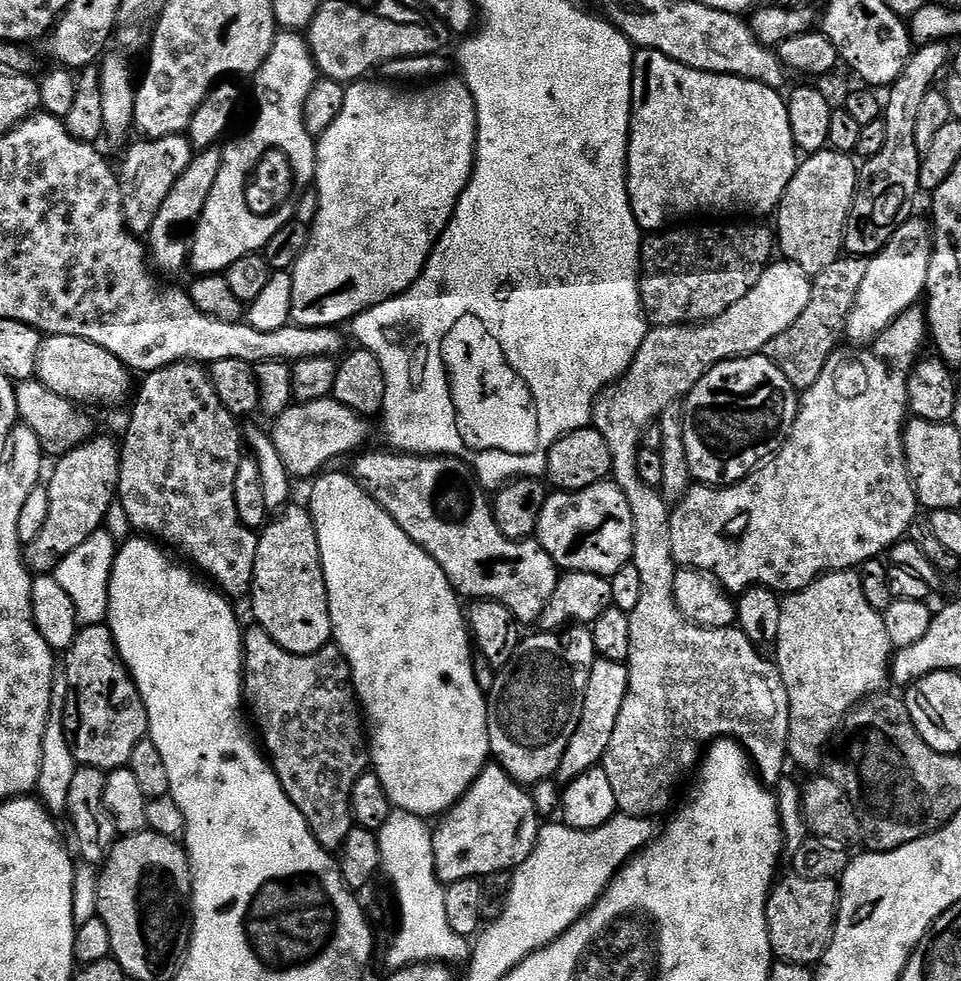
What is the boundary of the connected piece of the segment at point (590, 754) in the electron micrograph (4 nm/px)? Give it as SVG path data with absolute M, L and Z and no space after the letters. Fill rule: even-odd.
M597 659L592 665L592 673L586 686L584 709L582 718L578 722L578 730L574 730L574 738L570 738L570 746L566 746L566 754L562 754L558 773L561 781L567 782L578 778L586 770L597 767L603 761L610 746L610 734L614 734L614 722L618 722L618 710L622 710L622 702L627 693L627 667L619 660Z

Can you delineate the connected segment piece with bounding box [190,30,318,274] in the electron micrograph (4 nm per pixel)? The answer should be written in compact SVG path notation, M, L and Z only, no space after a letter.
M287 30L277 31L274 42L270 46L270 54L262 62L262 66L254 73L256 80L256 121L248 128L245 136L240 136L237 140L229 142L228 146L223 147L223 160L217 181L214 188L206 200L203 215L196 220L190 234L190 268L196 274L224 274L227 273L229 266L242 257L255 255L270 242L270 238L278 230L289 227L292 220L288 212L272 216L271 219L260 220L255 216L249 215L248 207L243 203L241 189L246 170L254 170L261 167L263 158L267 152L277 152L280 156L285 156L286 167L290 169L290 174L300 178L300 180L313 180L316 178L316 140L306 130L304 125L304 103L306 94L315 86L318 79L318 69L316 59L312 57L312 48L307 39L300 32L289 32Z

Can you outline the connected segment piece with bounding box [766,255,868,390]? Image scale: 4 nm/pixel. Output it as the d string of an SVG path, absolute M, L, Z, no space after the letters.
M845 255L816 274L812 282L810 302L806 310L802 310L798 322L794 322L794 326L790 326L785 332L778 334L778 338L768 343L768 359L779 366L782 374L786 374L793 388L803 390L818 382L818 374L822 374L826 362L832 357L833 352L837 351L841 343L840 336L842 340L845 335L848 316L856 304L858 290L862 286L862 278L866 278L867 269L867 259Z

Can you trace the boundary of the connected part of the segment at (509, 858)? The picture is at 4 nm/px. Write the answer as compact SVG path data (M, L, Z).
M495 762L481 770L471 788L448 809L440 822L432 832L432 853L436 875L445 885L459 880L491 878L519 868L532 855L542 827L531 791L517 784L512 775Z

